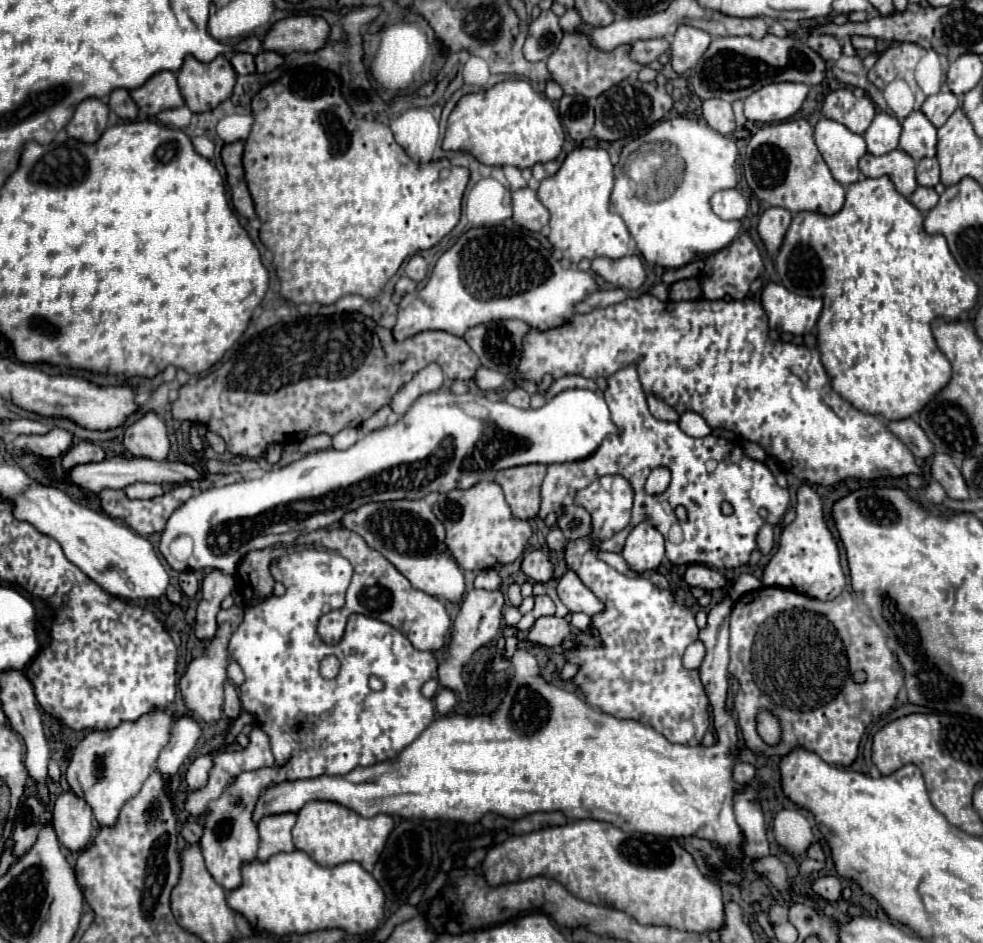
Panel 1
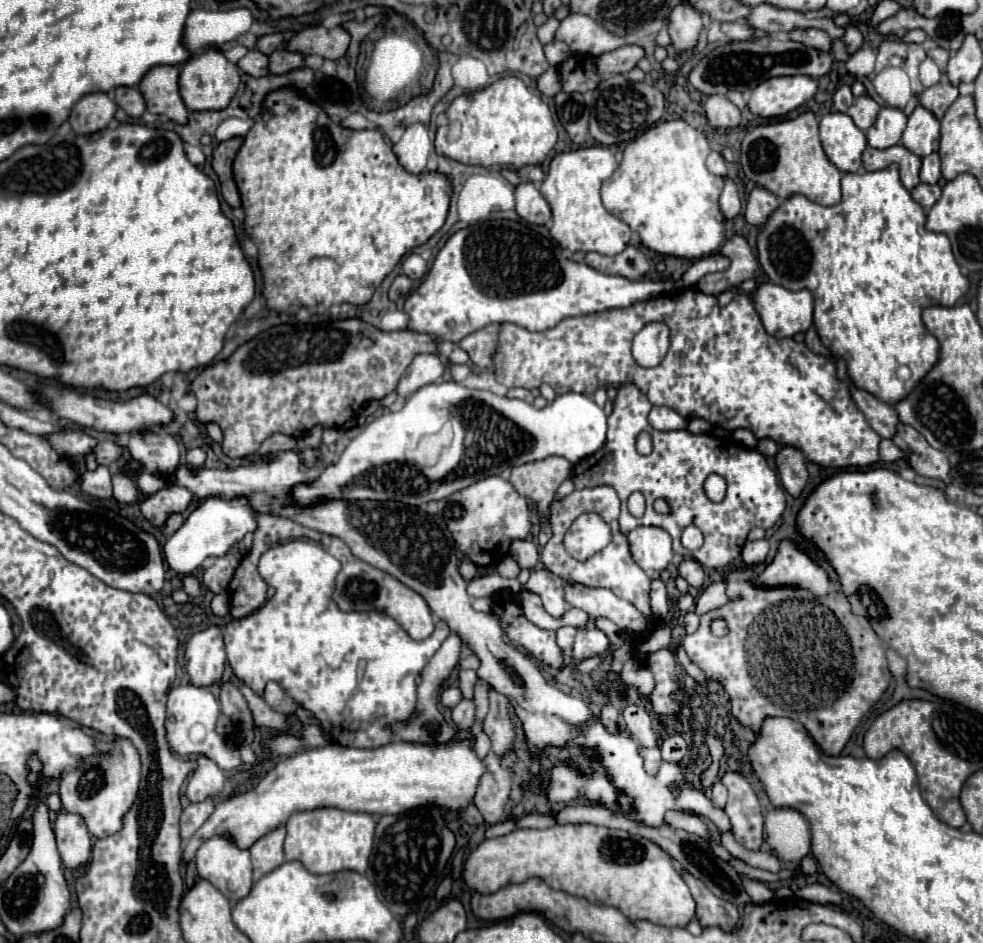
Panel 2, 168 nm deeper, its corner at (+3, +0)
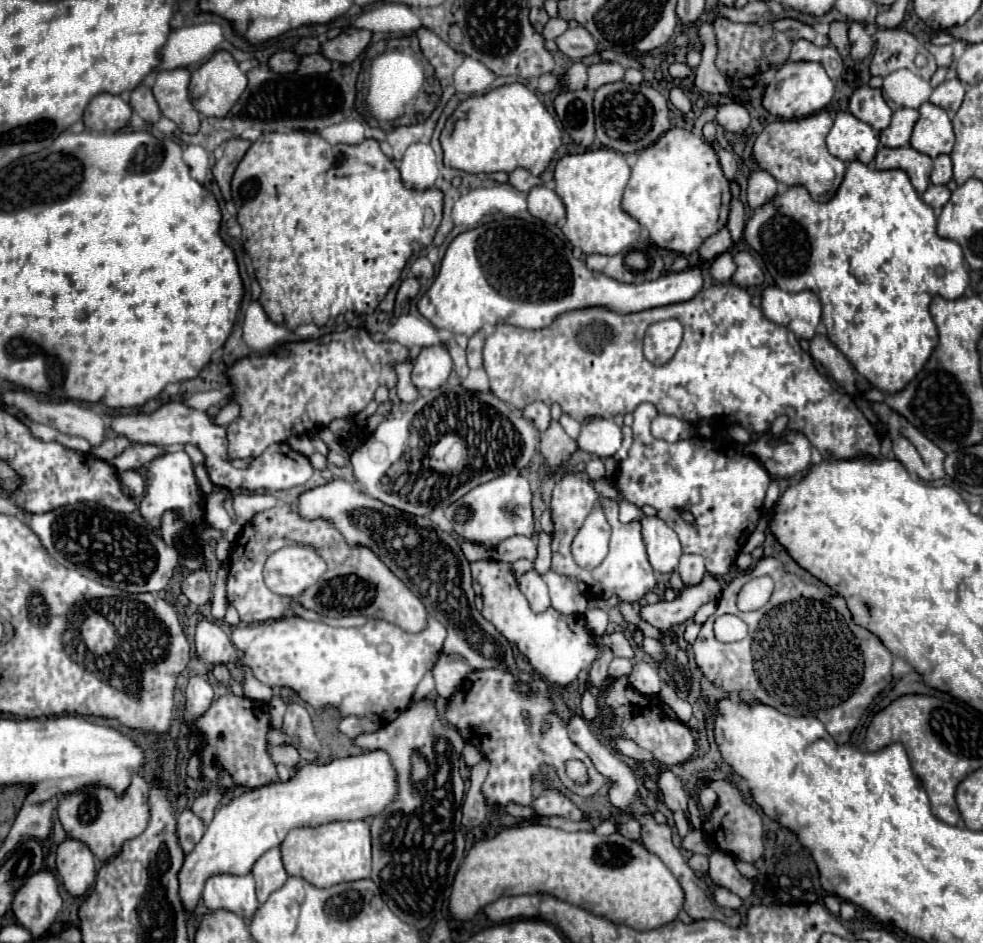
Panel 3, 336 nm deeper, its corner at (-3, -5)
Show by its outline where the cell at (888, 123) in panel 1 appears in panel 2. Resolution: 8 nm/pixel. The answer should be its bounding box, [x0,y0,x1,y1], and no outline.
[867,108,907,148]

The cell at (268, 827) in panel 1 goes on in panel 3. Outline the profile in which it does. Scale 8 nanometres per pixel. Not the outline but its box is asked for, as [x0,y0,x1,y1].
[253,847,289,903]

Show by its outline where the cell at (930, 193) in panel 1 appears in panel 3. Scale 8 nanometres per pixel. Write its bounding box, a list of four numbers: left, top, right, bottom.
[921,185,951,207]

